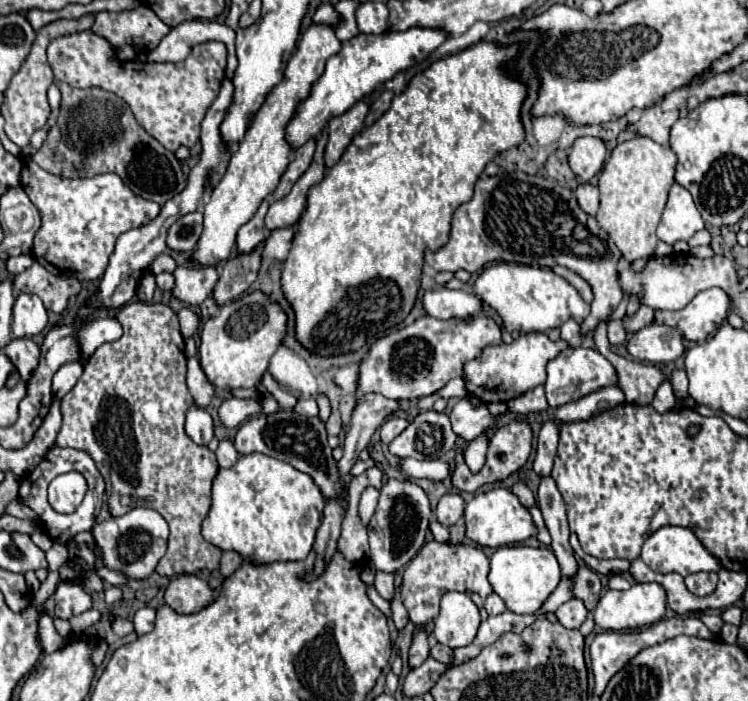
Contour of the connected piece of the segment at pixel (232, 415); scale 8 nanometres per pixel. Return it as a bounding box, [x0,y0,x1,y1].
[219,397,263,427]

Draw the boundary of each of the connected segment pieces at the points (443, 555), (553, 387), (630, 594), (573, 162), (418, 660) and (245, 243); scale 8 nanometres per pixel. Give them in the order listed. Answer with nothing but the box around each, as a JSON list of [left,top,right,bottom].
[[401,541,493,627],[545,347,619,409],[595,583,667,631],[569,137,607,181],[409,629,431,667],[237,201,269,255]]

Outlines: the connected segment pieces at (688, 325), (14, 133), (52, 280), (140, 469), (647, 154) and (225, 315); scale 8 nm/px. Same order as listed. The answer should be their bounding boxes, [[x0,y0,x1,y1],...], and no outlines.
[[655,289,729,343],[1,15,93,147],[13,259,81,313],[57,303,221,577],[595,137,677,261],[199,291,287,391]]

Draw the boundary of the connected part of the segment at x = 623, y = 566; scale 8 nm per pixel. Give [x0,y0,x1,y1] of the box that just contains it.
[571,535,629,575]

